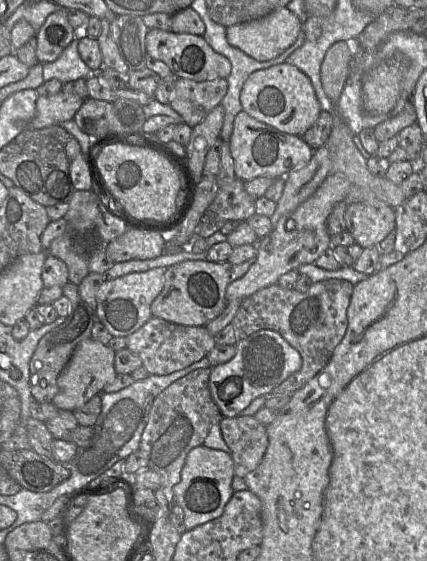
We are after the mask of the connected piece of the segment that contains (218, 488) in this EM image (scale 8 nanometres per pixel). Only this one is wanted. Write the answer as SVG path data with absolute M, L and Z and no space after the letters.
M203 445L191 449L181 470L181 479L173 487L174 501L184 511L186 530L192 530L222 515L234 493L233 477L234 462L230 454Z

